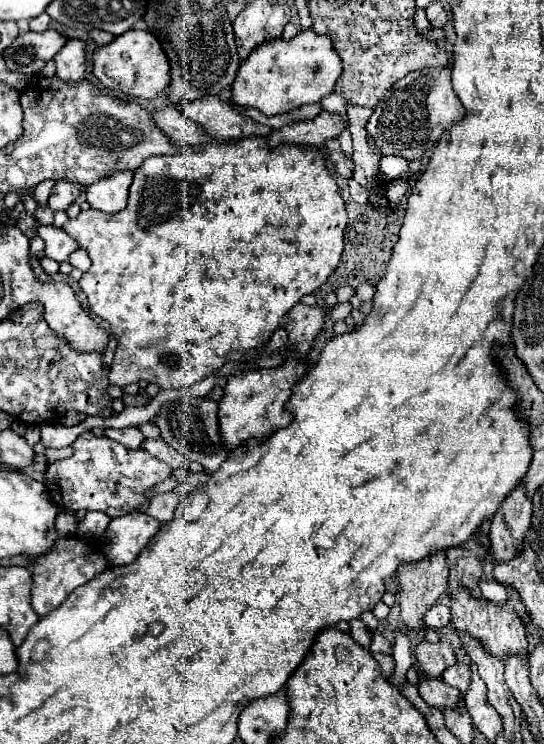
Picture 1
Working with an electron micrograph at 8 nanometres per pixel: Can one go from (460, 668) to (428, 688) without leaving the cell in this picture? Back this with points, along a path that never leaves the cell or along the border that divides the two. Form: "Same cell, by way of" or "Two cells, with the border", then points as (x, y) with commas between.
Two cells, with the border (441, 678), (447, 685), (450, 685), (451, 687), (456, 687), (462, 694)

